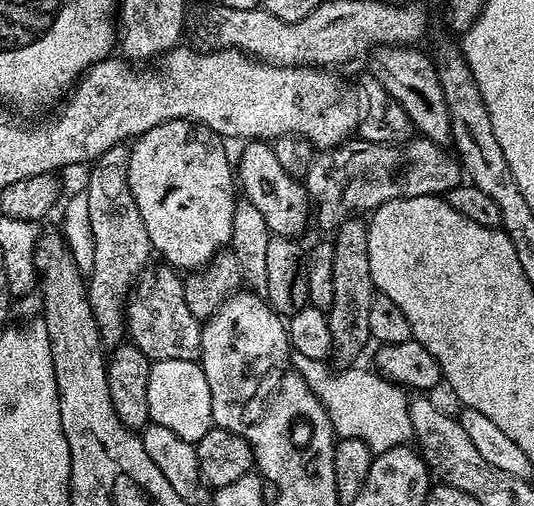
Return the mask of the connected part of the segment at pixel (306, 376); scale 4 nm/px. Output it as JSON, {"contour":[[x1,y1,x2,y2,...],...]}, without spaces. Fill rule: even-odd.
{"contour":[[296,350,289,353,289,365,295,368,304,383,312,389,313,395,319,398,330,416,337,437,361,439,374,454,405,445,412,438,408,410,410,398,396,383,379,373,352,370,356,368,345,369,348,370,345,374,336,374,332,378,323,361,310,359]]}

